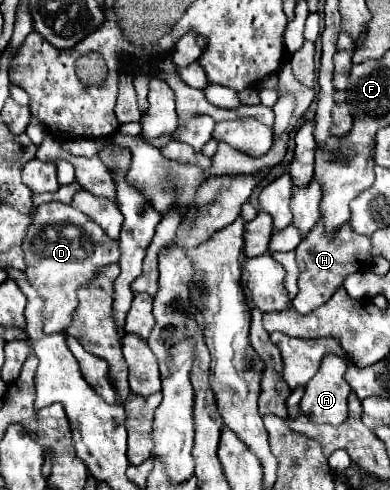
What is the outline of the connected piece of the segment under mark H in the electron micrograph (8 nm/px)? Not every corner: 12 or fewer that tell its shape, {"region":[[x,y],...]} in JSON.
{"region":[[323,220],[295,248],[309,314],[373,260],[369,236],[345,222],[329,238]]}

